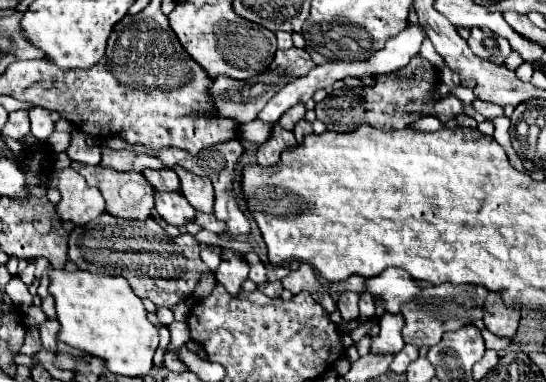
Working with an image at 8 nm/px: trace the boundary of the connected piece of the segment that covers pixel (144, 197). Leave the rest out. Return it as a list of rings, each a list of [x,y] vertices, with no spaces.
[[[72,163],[72,169],[78,171],[88,185],[96,185],[100,189],[100,193],[106,199],[106,213],[120,217],[120,219],[138,219],[144,221],[148,217],[152,217],[154,211],[154,189],[152,185],[148,185],[148,181],[144,179],[142,173],[120,173],[114,169],[106,169],[106,167],[92,167],[92,165],[84,165],[84,163]]]

